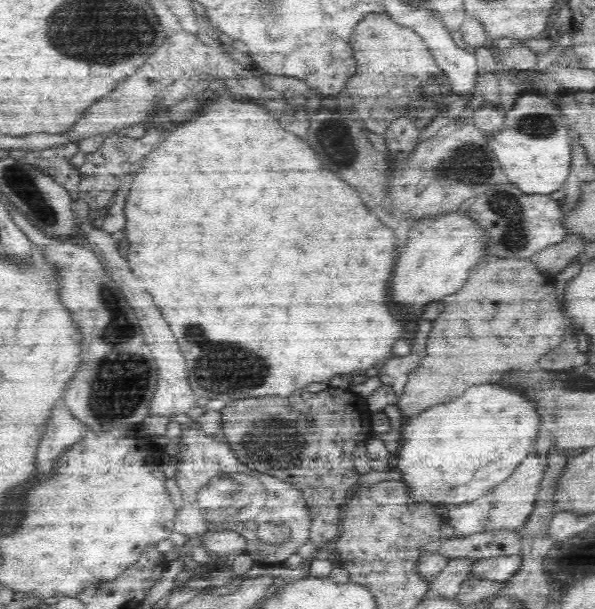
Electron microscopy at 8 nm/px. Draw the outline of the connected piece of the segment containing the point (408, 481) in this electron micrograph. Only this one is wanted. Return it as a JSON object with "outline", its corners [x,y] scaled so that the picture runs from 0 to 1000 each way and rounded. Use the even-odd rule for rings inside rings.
{"outline":[[[812,631],[788,637],[775,654],[755,663],[734,663],[701,683],[679,685],[671,708],[672,734],[655,762],[657,770],[674,775],[669,791],[681,806],[681,818],[687,824],[755,834],[802,821],[849,788],[849,782],[859,782],[862,768],[869,768],[869,762],[876,762],[876,755],[892,742],[896,716],[903,716],[903,677],[896,677],[896,663],[869,644]]]}

